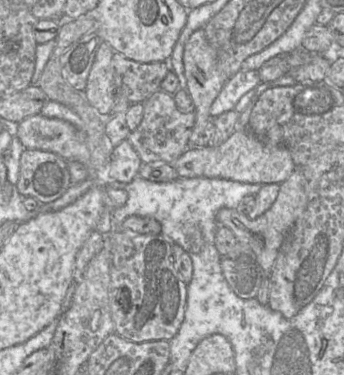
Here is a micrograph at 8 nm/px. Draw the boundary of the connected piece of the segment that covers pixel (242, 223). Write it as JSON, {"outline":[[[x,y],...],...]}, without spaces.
{"outline":[[[295,169],[290,177],[280,184],[280,190],[272,206],[256,219],[249,219],[236,209],[222,208],[216,213],[218,225],[230,229],[237,241],[247,243],[254,251],[265,276],[270,276],[279,250],[297,219],[307,205],[305,179],[300,169]]]}

